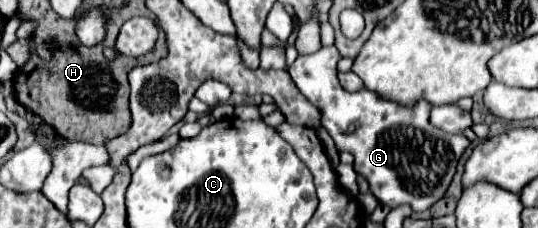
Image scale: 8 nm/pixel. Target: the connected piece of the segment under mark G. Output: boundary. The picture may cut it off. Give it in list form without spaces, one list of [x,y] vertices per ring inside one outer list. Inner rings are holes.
[[[321,47],[315,53],[299,55],[297,61],[289,67],[289,75],[299,87],[299,91],[321,111],[321,125],[327,129],[327,133],[333,137],[339,151],[349,151],[355,157],[355,171],[361,173],[369,183],[365,183],[363,177],[357,177],[357,185],[361,193],[369,191],[379,199],[379,203],[387,207],[399,207],[403,203],[409,203],[413,211],[425,211],[435,201],[439,201],[445,195],[445,189],[449,187],[455,167],[463,151],[469,147],[469,139],[465,135],[451,135],[445,133],[429,123],[429,109],[431,105],[425,101],[419,101],[413,109],[405,109],[397,103],[383,101],[375,93],[361,89],[355,93],[345,91],[337,81],[337,61],[341,59],[339,51],[335,47]]]

